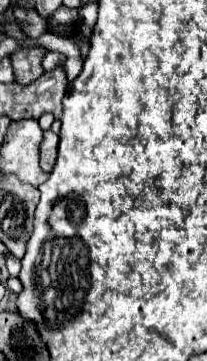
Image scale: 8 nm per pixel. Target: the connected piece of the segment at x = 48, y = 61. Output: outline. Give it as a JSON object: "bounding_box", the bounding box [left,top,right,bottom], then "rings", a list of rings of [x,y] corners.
{"bounding_box":[41,52,65,70],"rings":[[[47,52],[47,54],[43,56],[43,60],[41,60],[41,66],[43,66],[45,70],[53,70],[59,62],[65,62],[65,56],[63,56],[63,54],[59,54],[59,52]]]}

